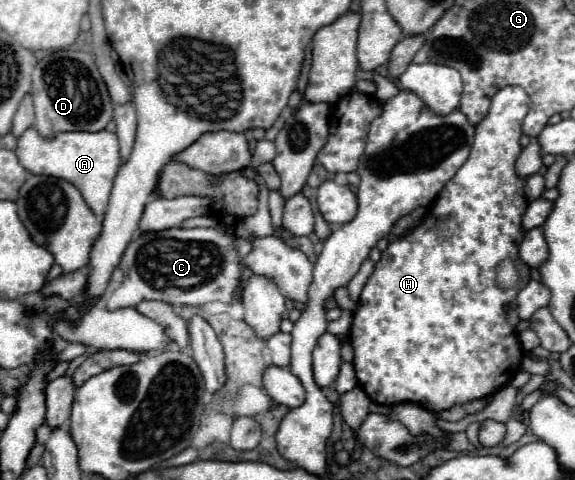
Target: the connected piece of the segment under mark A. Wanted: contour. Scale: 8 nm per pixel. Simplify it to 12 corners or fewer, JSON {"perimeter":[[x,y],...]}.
{"perimeter":[[34,129],[16,157],[34,175],[80,189],[106,213],[120,167],[116,133]]}

